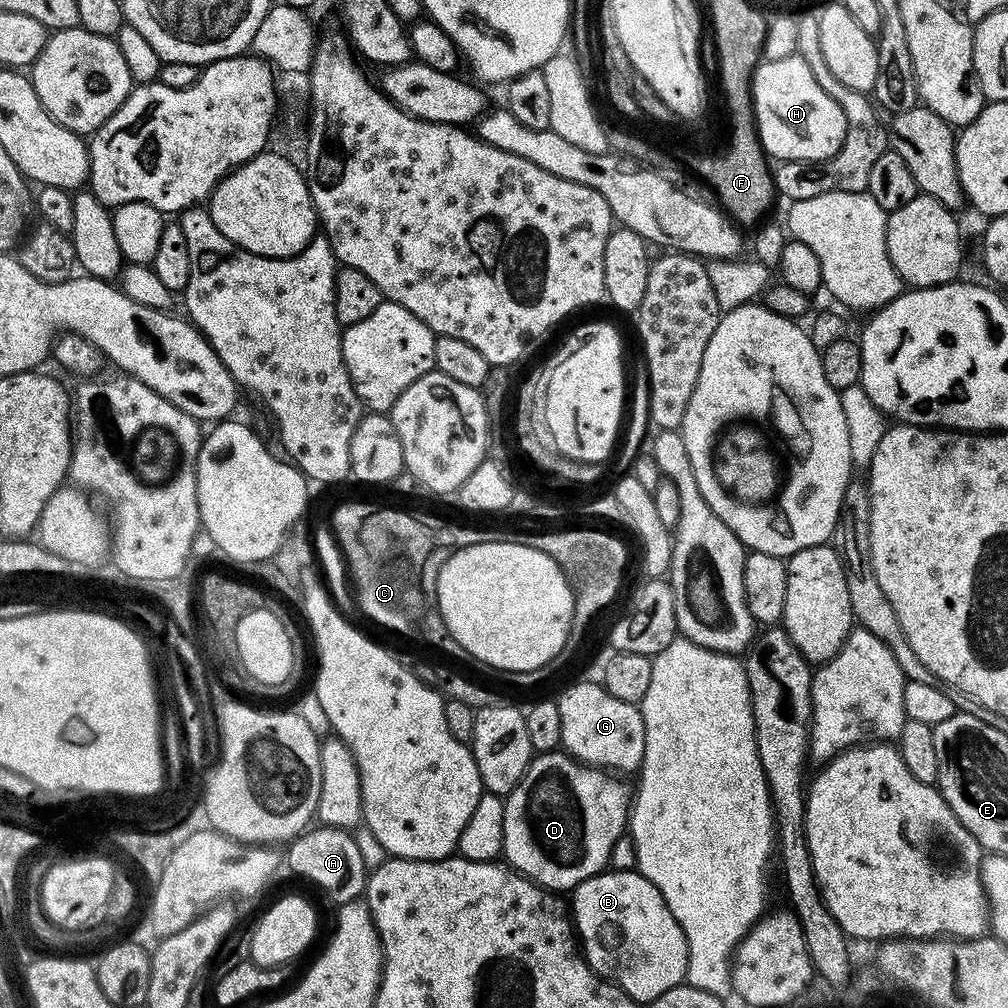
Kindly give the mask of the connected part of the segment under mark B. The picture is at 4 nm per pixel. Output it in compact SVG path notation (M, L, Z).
M639 870L612 871L599 872L571 889L570 916L574 921L574 931L582 945L584 959L592 967L592 971L622 989L641 1006L648 1006L671 987L685 983L688 975L686 934L682 934L682 926L678 926L674 914L670 914L670 906L666 906L666 898L662 898L654 882L647 880Z

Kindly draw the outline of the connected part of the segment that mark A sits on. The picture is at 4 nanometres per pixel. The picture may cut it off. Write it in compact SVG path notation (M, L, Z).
M319 825L300 833L289 843L286 866L296 874L312 880L336 900L337 905L359 899L366 890L368 867L359 853L355 837L343 828Z

